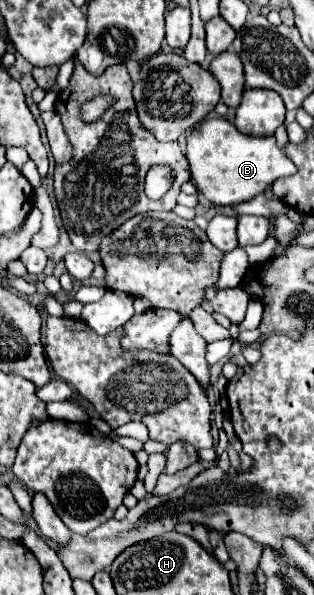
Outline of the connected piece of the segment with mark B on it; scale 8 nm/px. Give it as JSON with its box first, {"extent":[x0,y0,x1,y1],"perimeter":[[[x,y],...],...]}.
{"extent":[186,117,296,205],"perimeter":[[[222,117],[204,119],[190,131],[186,157],[190,181],[214,205],[238,205],[264,193],[264,189],[276,179],[296,173],[296,165],[278,149],[272,135],[242,135],[230,121]]]}

